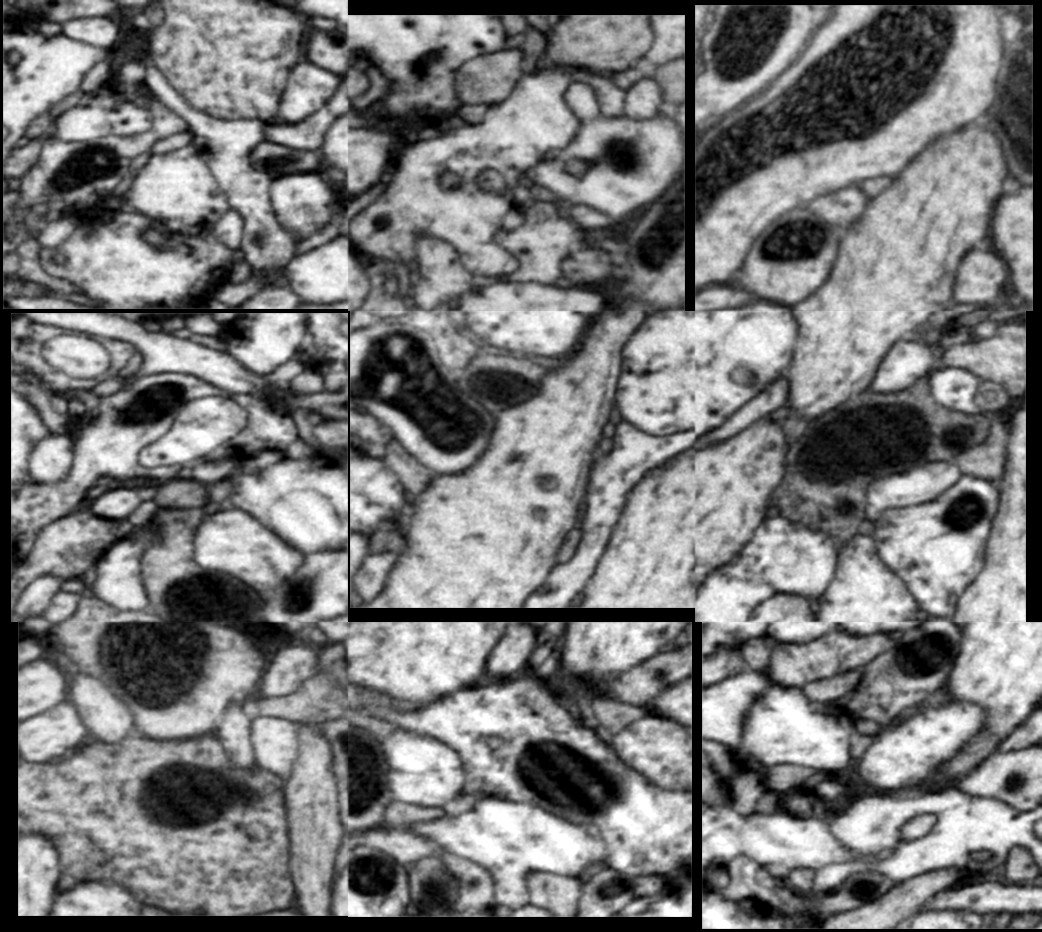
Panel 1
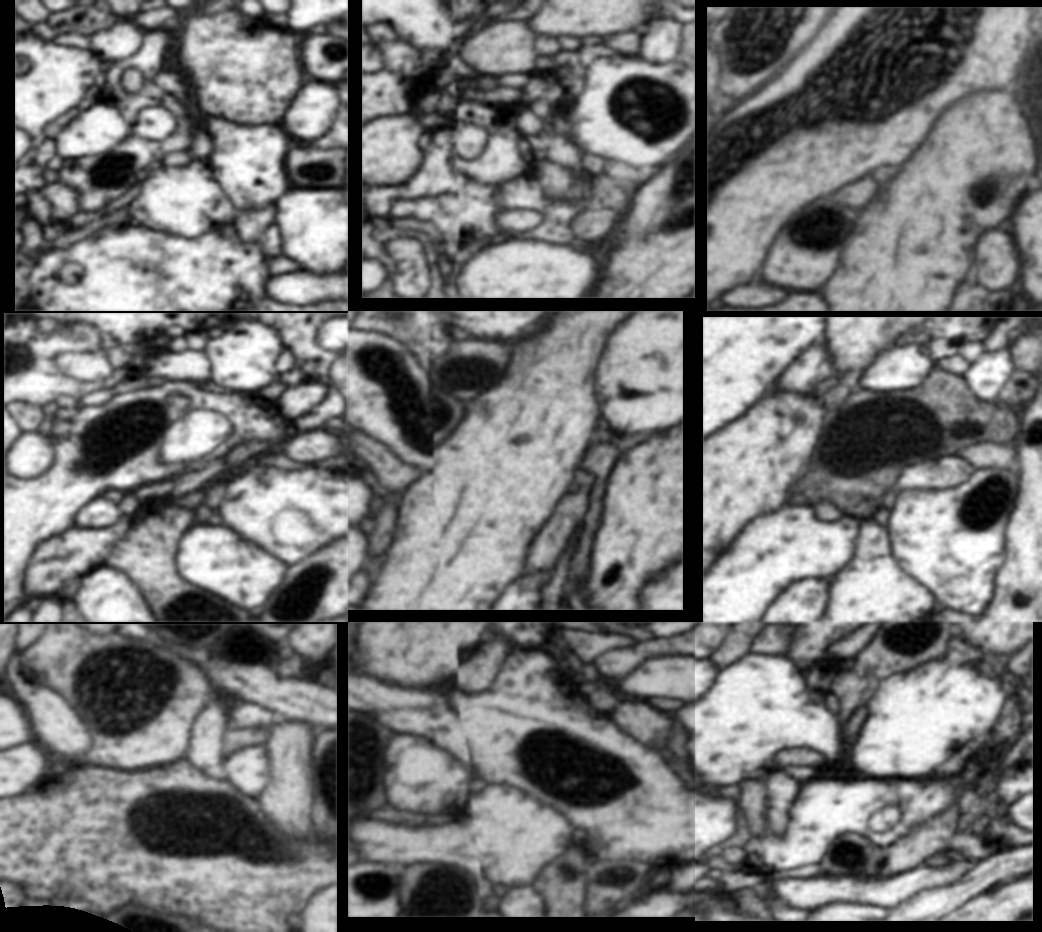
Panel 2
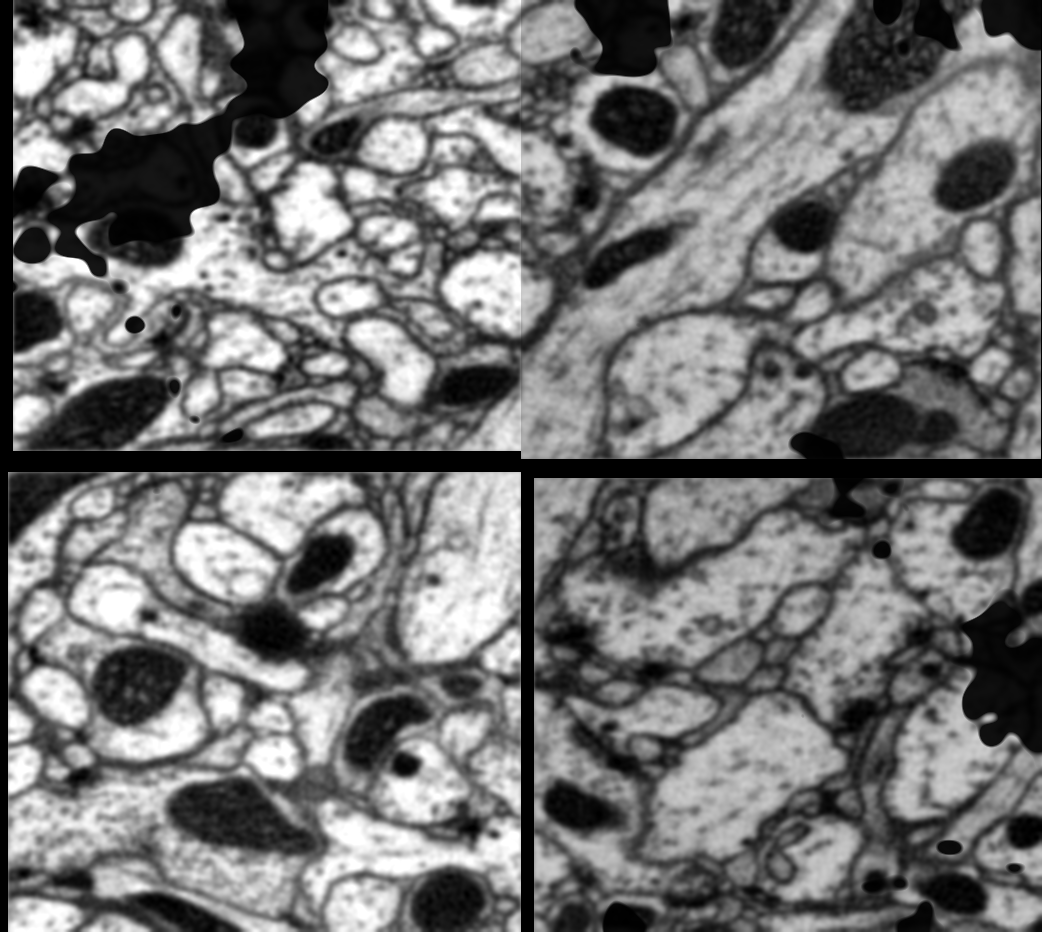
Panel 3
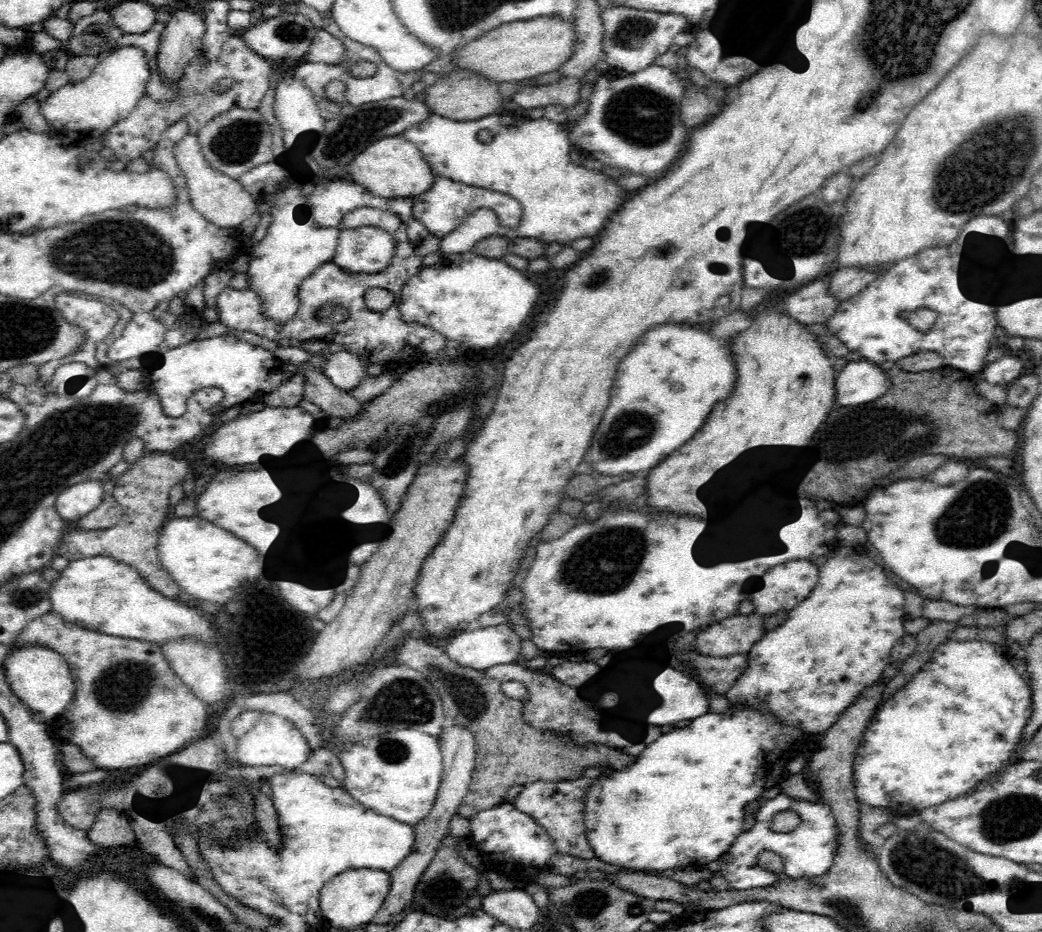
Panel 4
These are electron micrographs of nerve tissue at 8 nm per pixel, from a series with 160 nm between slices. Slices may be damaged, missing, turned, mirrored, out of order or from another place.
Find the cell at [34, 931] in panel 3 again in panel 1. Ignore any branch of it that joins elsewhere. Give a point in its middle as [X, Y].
[102, 905]

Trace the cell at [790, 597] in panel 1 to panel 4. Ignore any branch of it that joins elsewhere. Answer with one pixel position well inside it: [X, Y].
[785, 586]

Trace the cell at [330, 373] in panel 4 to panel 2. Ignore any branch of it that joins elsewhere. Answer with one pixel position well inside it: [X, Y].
[296, 402]

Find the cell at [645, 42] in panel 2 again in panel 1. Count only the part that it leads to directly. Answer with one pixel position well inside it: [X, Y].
[642, 103]

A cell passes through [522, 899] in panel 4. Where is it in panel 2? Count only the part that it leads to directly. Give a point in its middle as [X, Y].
[523, 909]

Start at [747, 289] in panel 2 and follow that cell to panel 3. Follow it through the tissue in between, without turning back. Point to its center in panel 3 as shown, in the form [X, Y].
[765, 299]

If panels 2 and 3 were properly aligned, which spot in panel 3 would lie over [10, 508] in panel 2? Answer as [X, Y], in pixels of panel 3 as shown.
[13, 499]

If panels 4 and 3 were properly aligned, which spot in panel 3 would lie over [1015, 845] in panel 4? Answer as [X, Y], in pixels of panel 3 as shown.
[1028, 857]

